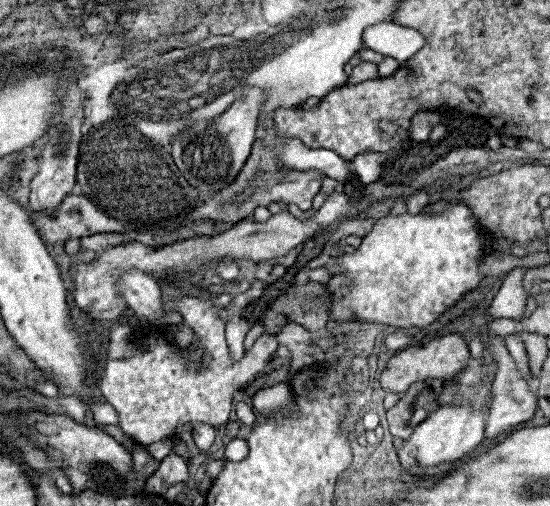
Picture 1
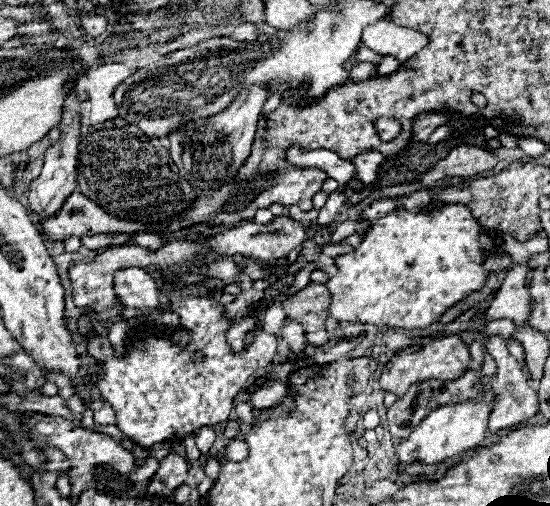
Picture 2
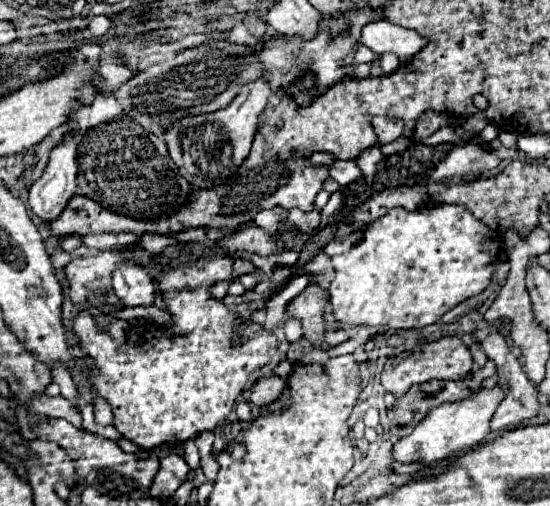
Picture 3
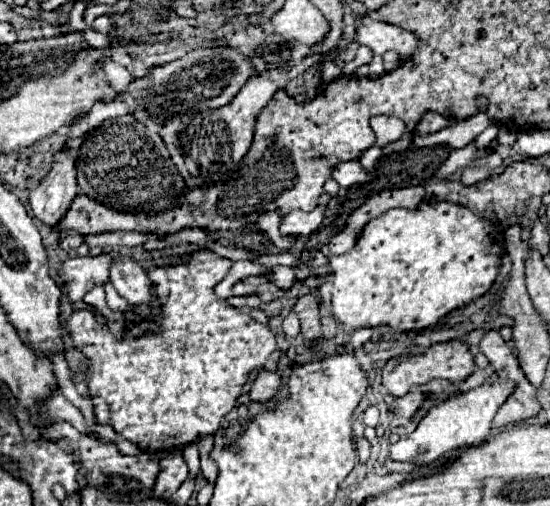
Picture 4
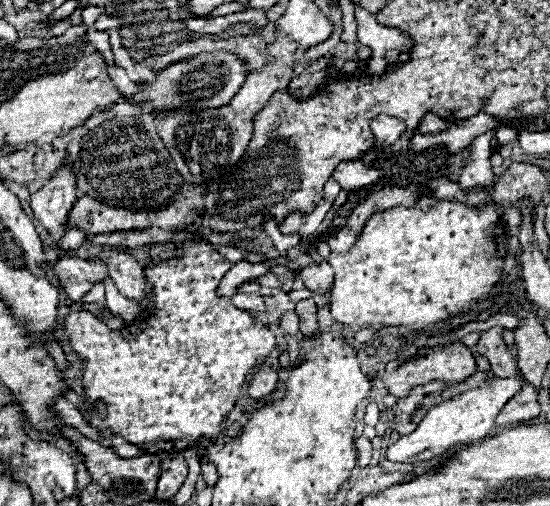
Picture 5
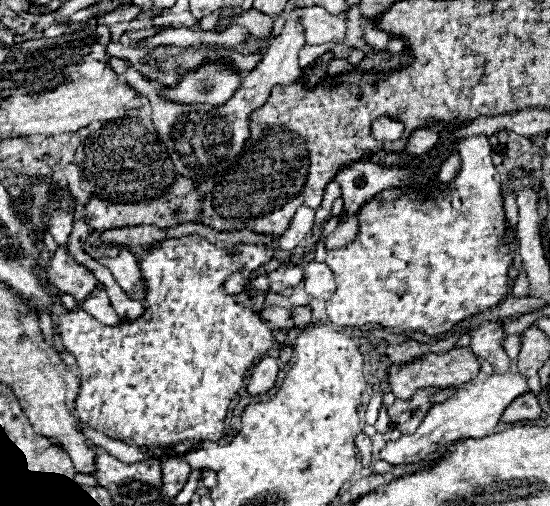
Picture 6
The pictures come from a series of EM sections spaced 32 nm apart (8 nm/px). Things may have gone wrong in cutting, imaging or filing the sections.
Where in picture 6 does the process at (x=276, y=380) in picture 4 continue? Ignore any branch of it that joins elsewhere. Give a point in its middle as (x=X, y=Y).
(x=263, y=380)

